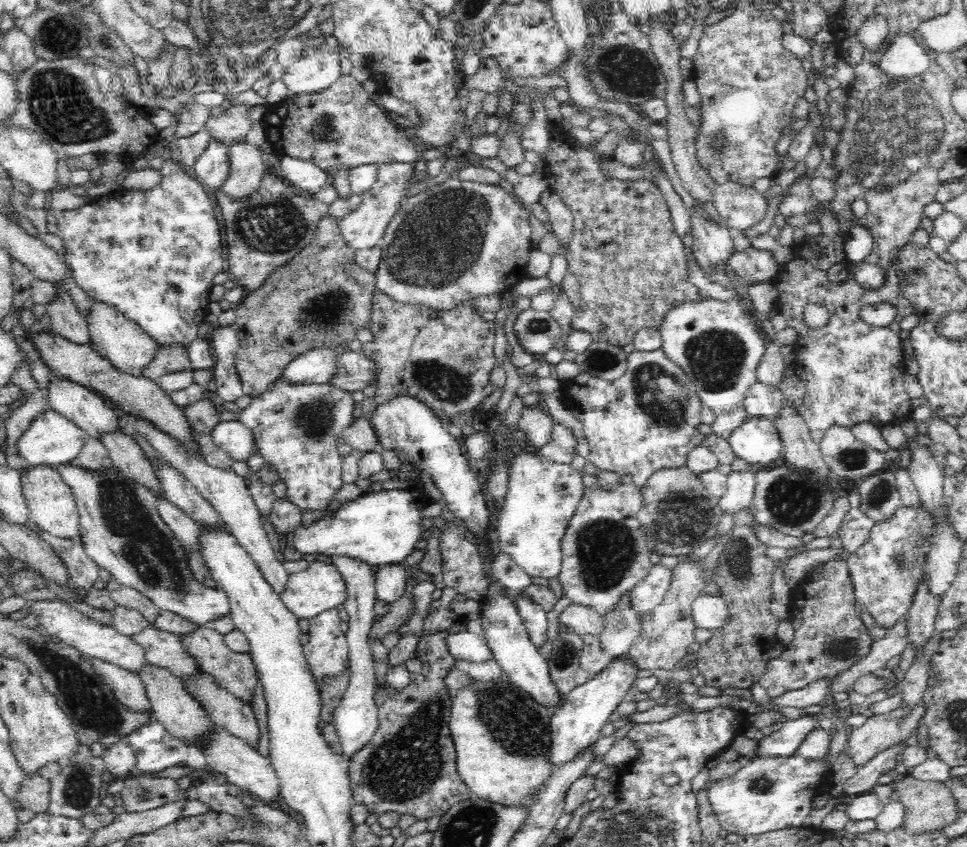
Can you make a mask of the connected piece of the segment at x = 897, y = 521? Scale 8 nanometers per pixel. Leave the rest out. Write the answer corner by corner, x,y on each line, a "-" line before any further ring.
904,505
890,520
874,524
868,542
847,557
855,599
866,606
878,628
887,631
894,628
913,603
913,594
924,572
932,529
933,520
923,505
920,508

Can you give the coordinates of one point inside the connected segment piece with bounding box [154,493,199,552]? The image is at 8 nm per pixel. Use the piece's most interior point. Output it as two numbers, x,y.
184,528

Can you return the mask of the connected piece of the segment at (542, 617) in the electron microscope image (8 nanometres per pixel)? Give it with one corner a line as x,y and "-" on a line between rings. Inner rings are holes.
508,589
508,591
518,601
518,611
520,611
520,616
528,629
530,640
538,650
542,650
542,646
548,642
547,612
542,610
541,606
529,600
527,596
523,596
521,591
511,589

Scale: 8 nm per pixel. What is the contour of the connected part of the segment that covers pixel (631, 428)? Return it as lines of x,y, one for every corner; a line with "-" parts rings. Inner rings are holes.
660,349
630,353
626,372
616,380
594,378
582,372
567,380
564,389
574,400
574,416
583,424
583,434
590,449
586,462
594,464
599,470
617,472
621,476
631,475
633,484
640,488
657,470
686,466
690,452
704,442
705,436
698,430
702,424
702,399
695,393
688,375
676,364
670,363

